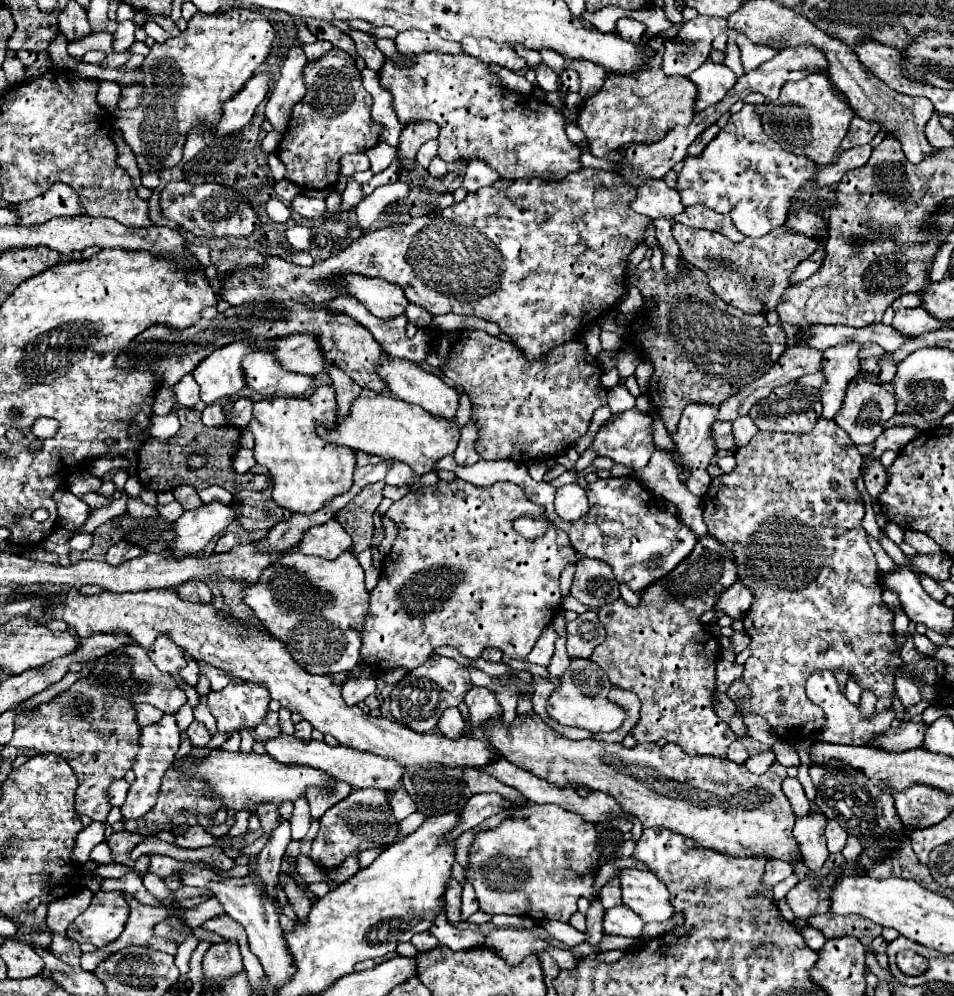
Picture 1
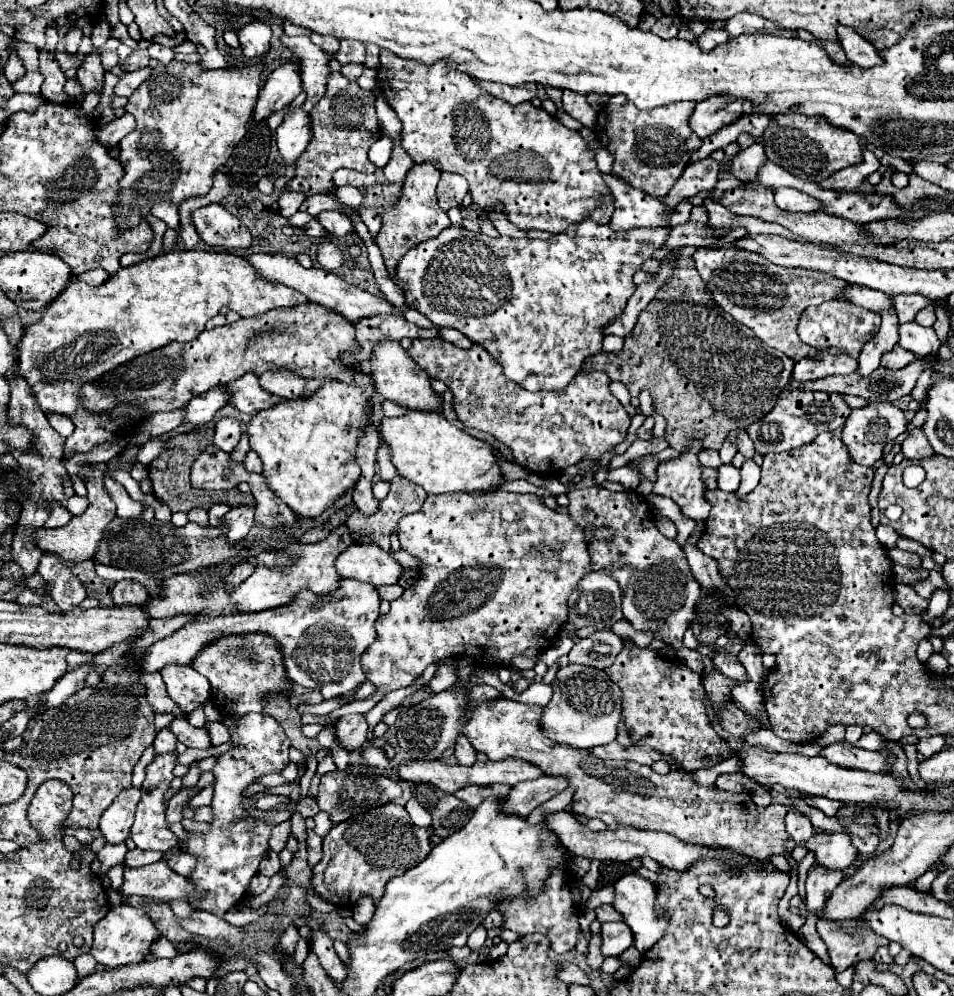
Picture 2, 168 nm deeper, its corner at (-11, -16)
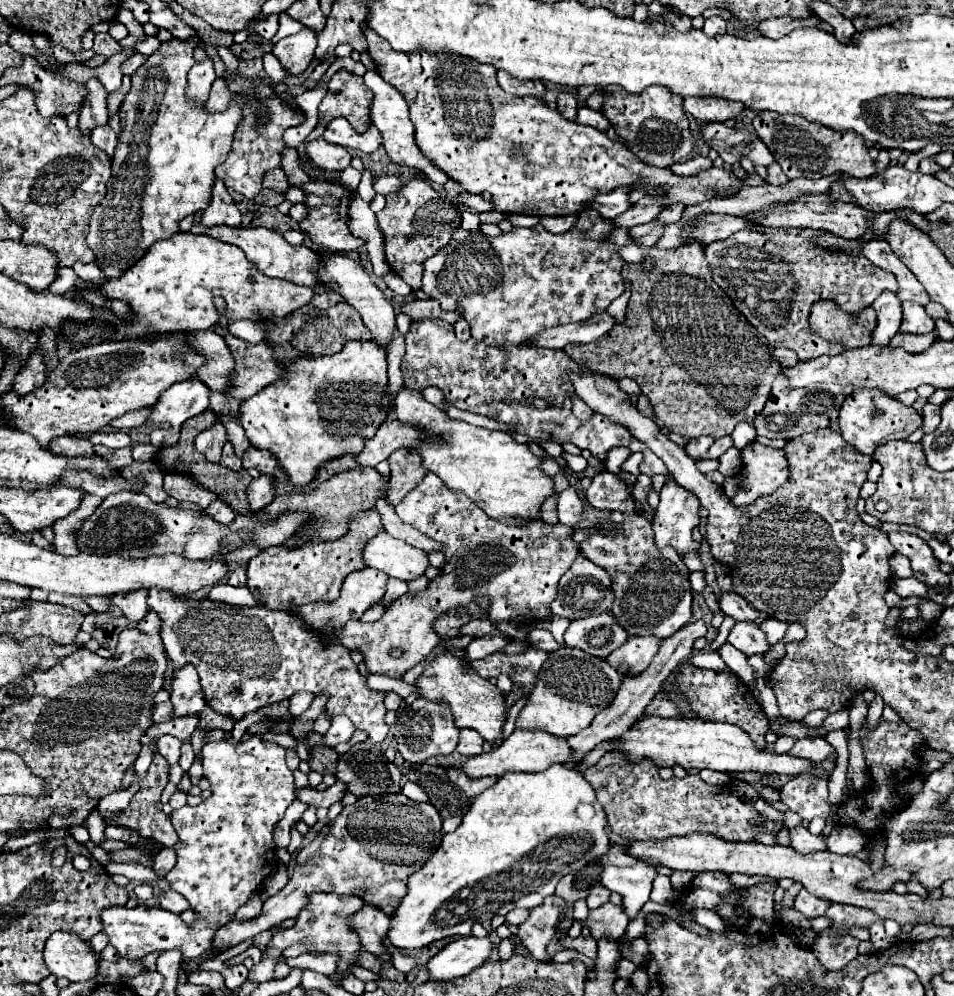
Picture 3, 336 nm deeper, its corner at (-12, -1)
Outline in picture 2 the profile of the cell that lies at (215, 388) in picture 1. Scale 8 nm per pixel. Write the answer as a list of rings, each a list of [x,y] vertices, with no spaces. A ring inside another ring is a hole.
[[[211,388],[211,392],[205,392],[203,396],[195,396],[185,410],[187,410],[187,422],[189,424],[207,424],[213,420],[215,412],[227,406],[231,400],[231,392],[227,388]]]

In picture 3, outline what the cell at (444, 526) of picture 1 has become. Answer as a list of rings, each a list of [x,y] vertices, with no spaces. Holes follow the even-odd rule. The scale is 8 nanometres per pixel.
[[[428,473],[396,505],[396,515],[420,533],[446,545],[446,565],[440,575],[430,581],[426,591],[396,599],[378,621],[348,621],[348,625],[340,629],[340,643],[350,651],[360,651],[370,673],[388,677],[402,677],[438,647],[440,637],[432,623],[444,611],[464,605],[474,619],[480,617],[482,611],[472,603],[476,595],[490,597],[492,605],[488,617],[492,623],[510,621],[516,625],[530,625],[547,618],[550,615],[548,605],[558,593],[560,577],[580,555],[580,547],[574,543],[570,527],[532,521],[520,529],[500,523],[488,517],[464,493],[448,489],[434,473]],[[392,649],[402,649],[402,657],[390,657]]]

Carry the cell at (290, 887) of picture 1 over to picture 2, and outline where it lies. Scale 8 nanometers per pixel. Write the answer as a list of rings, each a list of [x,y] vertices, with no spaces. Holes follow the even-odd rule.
[[[311,930],[309,938],[311,938],[311,952],[317,954],[325,972],[335,980],[343,980],[347,976],[347,972],[333,948],[333,940],[329,938],[329,934],[325,930]]]

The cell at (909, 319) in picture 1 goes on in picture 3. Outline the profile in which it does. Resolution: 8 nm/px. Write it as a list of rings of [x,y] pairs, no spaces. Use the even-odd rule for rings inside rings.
[[[904,301],[902,309],[904,309],[904,317],[902,317],[902,325],[900,325],[902,333],[930,333],[930,331],[934,331],[934,321],[924,311],[922,305]]]

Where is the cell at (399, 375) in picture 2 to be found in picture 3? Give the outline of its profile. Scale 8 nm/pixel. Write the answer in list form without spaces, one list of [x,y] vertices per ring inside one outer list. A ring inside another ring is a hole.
[[[320,253],[320,257],[324,257],[324,269],[320,269],[320,281],[324,281],[324,285],[328,285],[330,291],[344,297],[344,301],[350,303],[362,315],[364,325],[372,331],[372,339],[378,345],[386,347],[396,329],[396,315],[394,315],[392,303],[374,285],[374,281],[370,279],[370,275],[364,271],[364,267],[358,261],[346,255],[334,255],[334,253]]]

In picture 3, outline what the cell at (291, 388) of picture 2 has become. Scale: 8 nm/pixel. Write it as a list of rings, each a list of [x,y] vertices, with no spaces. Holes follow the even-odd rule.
[[[220,324],[212,330],[224,335],[228,347],[232,349],[232,357],[236,357],[236,377],[232,377],[232,397],[244,401],[250,399],[254,393],[264,389],[266,385],[280,379],[282,369],[280,363],[272,357],[272,349],[266,343],[250,345],[232,333],[224,331]]]

